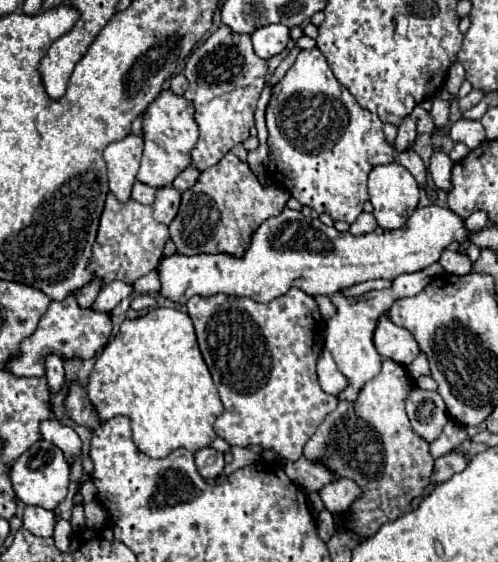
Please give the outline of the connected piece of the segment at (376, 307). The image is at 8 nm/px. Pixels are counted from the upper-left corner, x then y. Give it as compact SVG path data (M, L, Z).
M434 262L430 268L424 268L424 270L418 270L418 272L412 272L412 274L400 274L400 276L396 276L392 280L390 288L372 290L372 292L368 292L364 296L358 296L358 298L346 298L340 292L332 296L332 302L338 308L338 314L332 320L326 322L326 348L332 352L338 370L348 380L348 386L338 394L338 400L354 402L358 398L360 388L380 372L382 356L376 352L374 340L372 340L374 326L376 326L378 318L394 304L394 300L400 300L400 298L406 298L406 296L416 296L436 276L442 276L442 274L444 274L444 268L438 262Z

